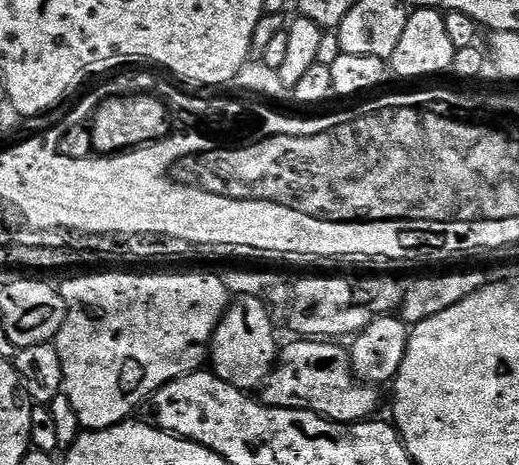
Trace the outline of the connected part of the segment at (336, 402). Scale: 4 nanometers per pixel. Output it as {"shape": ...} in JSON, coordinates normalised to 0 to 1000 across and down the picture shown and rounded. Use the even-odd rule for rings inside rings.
{"shape":[[[563,729],[555,744],[538,753],[532,783],[522,809],[505,830],[505,860],[520,875],[545,880],[595,880],[638,905],[676,910],[697,905],[719,895],[732,854],[723,834],[703,828],[684,811],[678,796],[678,770],[661,740],[640,729]]]}

